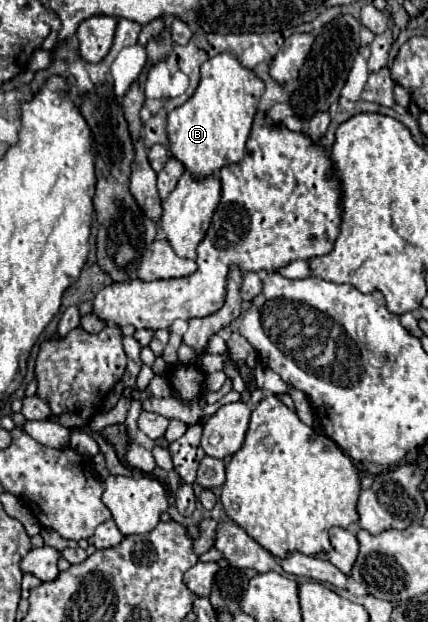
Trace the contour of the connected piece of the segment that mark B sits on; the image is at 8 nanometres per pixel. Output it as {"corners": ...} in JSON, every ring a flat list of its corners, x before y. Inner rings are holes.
{"corners":[[220,52,206,60,200,66,200,84,194,96,168,114,172,156,176,156,196,178,210,176,222,166,242,160,262,92,262,80,248,68,242,68,242,62,232,52]]}

